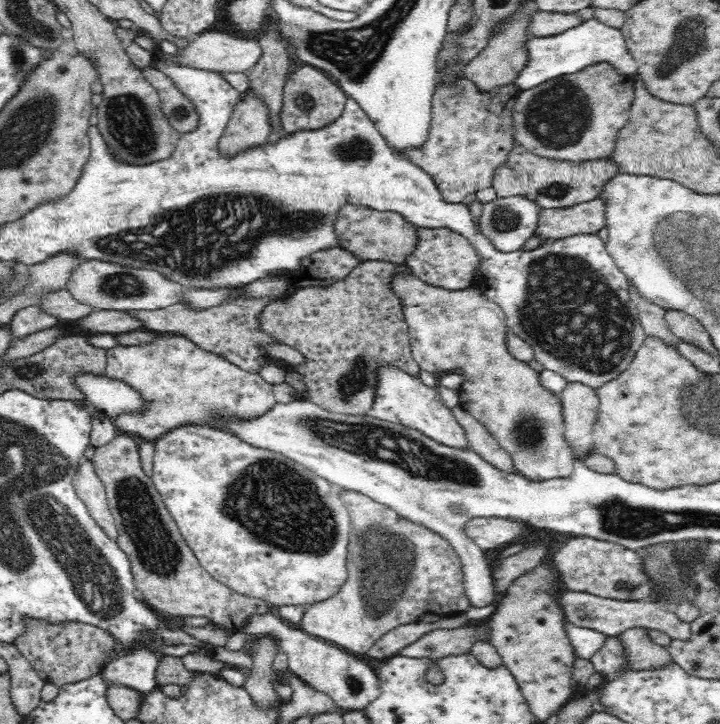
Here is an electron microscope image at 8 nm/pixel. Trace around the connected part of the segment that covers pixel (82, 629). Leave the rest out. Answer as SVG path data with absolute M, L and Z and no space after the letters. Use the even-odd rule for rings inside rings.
M22 615L20 625L21 631L12 639L12 646L26 657L38 676L58 687L88 678L97 669L100 654L111 646L111 638L105 632L74 620L52 622L46 618Z

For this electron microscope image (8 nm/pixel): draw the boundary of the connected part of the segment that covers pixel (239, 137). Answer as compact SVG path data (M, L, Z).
M246 91L239 102L234 104L218 139L218 154L224 160L234 160L246 150L256 150L267 145L270 133L265 108Z

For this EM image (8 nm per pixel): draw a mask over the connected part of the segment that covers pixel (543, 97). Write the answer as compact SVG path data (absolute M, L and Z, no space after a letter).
M605 64L592 65L580 74L552 78L540 86L524 89L514 110L514 134L526 152L542 158L566 162L584 162L612 157L622 128L630 122L634 77L616 74Z

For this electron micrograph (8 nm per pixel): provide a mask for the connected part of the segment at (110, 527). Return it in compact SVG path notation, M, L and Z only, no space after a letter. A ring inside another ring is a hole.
M83 458L81 460L73 478L73 486L91 518L111 539L116 540L118 533L109 509L106 487L96 472L93 459Z

